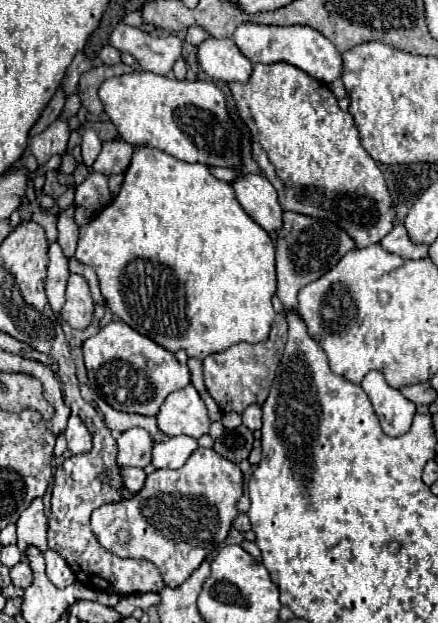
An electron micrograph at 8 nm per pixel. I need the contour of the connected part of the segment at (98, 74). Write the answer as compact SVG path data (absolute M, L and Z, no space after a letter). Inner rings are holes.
M123 62L115 64L115 66L99 66L99 68L91 68L89 72L85 72L81 76L81 82L79 82L79 88L77 88L77 94L81 98L81 104L87 108L87 112L91 114L101 114L103 112L103 104L97 96L97 90L101 86L101 82L105 78L113 78L113 76L121 76L121 74L127 74L127 72L133 72L131 66L125 66Z

